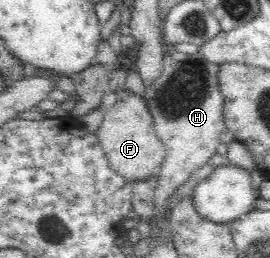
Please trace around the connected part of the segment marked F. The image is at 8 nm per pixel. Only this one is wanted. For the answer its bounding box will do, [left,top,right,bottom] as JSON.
[96,89,165,184]

